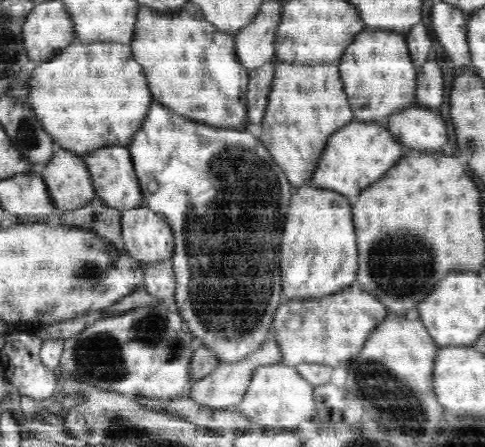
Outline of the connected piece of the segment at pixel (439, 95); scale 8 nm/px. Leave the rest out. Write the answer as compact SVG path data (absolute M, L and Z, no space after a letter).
M433 55L419 68L416 107L437 110L444 102L444 76Z

